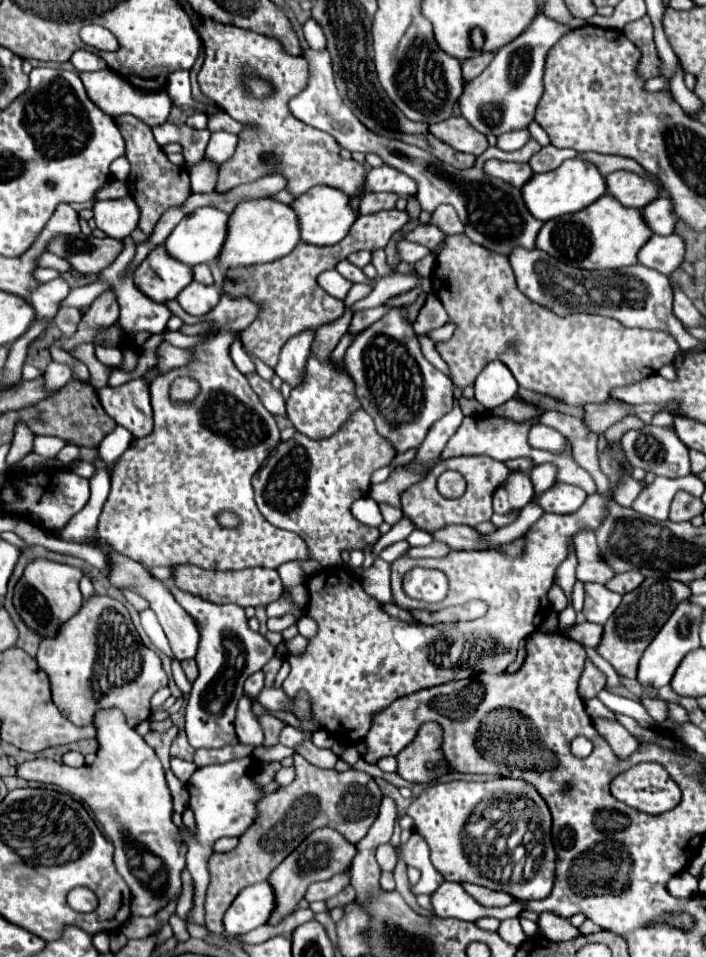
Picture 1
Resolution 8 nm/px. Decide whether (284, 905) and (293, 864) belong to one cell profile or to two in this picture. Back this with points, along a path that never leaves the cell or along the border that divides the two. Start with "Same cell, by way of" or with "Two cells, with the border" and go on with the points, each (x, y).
Same cell, by way of (292, 884)

